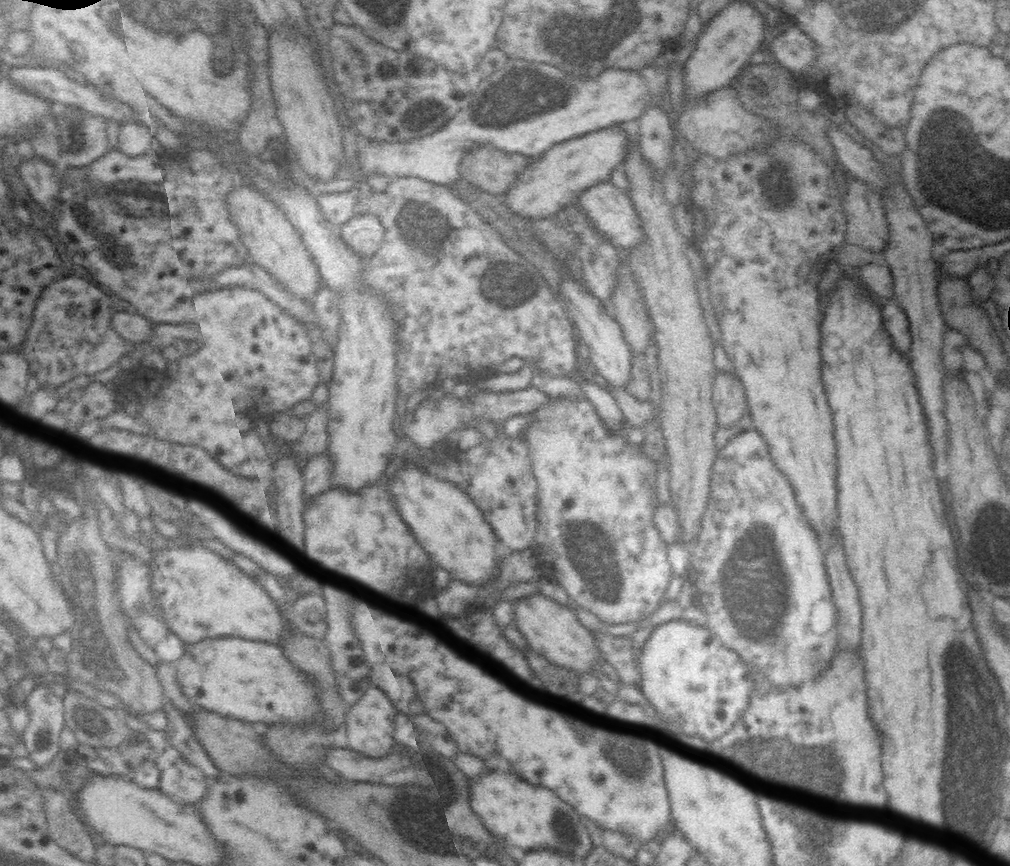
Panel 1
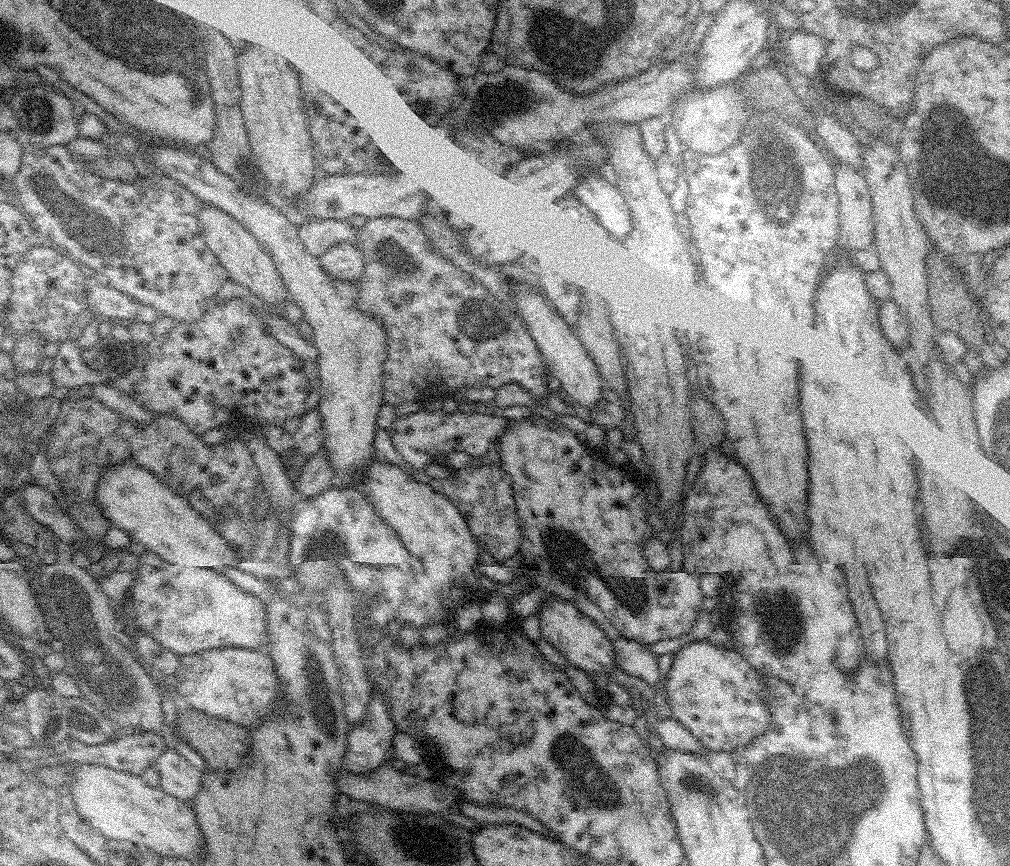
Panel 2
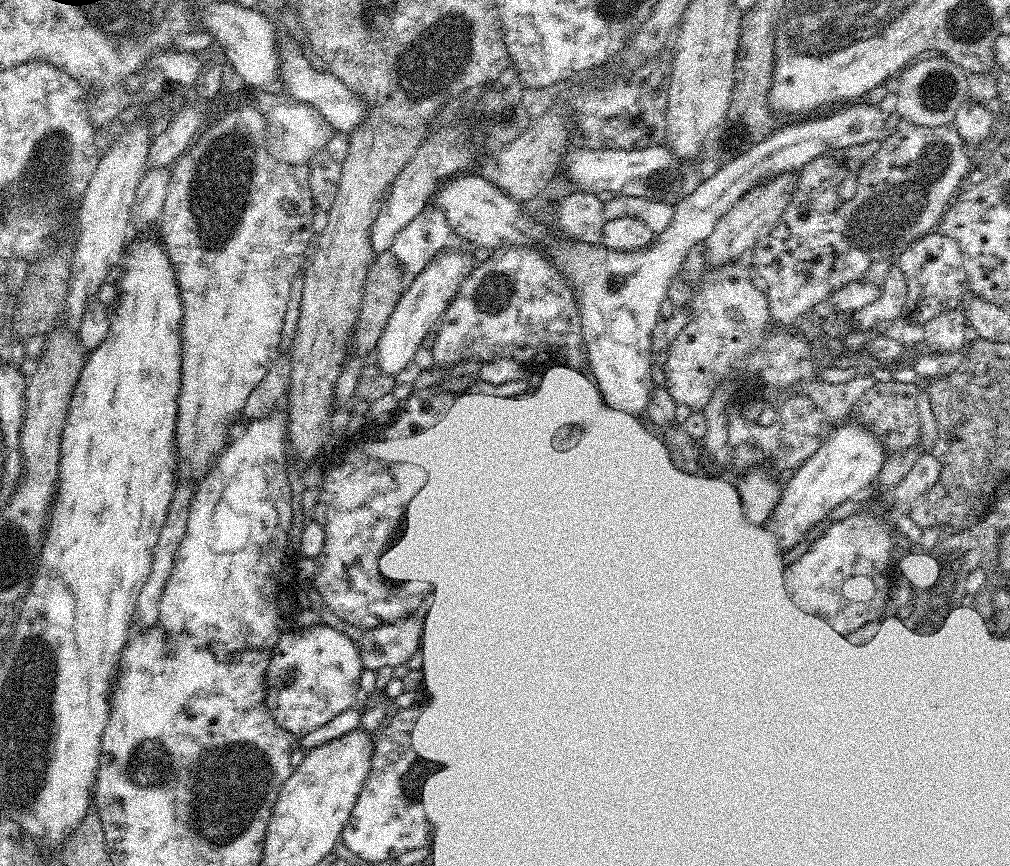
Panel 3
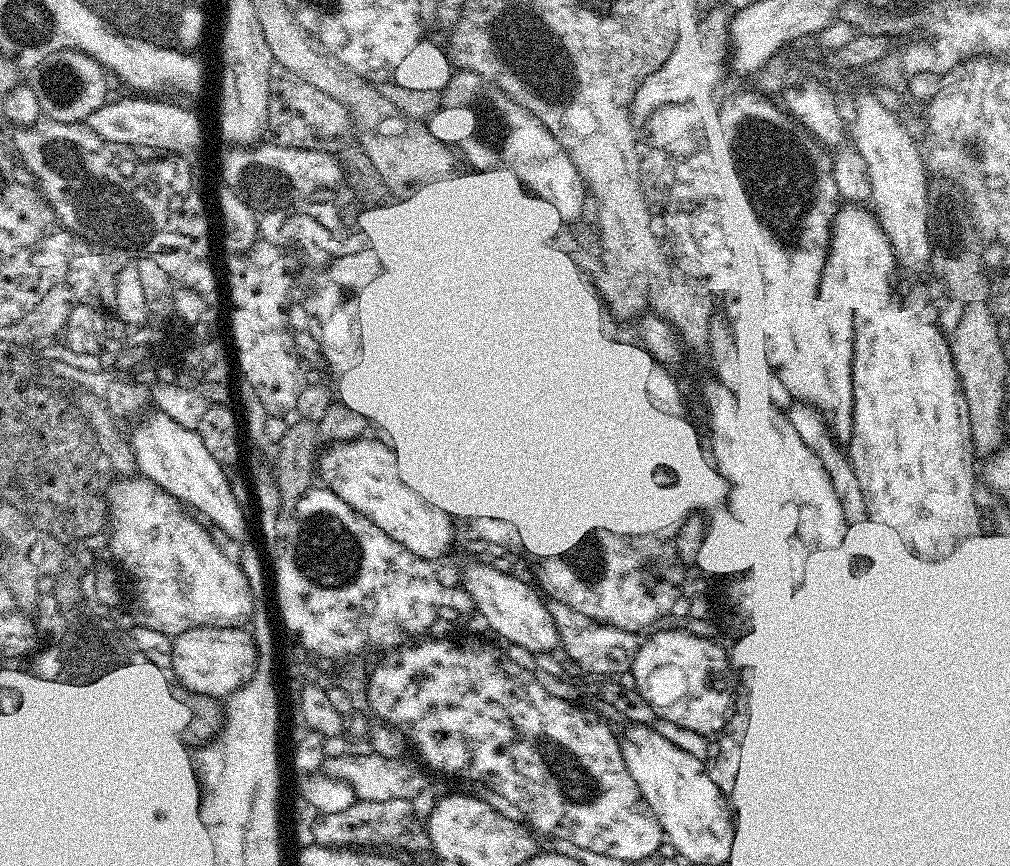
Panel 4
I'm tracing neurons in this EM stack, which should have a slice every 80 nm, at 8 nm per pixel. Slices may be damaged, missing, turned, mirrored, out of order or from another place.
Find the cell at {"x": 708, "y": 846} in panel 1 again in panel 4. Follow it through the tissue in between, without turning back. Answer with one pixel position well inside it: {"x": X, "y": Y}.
{"x": 694, "y": 812}

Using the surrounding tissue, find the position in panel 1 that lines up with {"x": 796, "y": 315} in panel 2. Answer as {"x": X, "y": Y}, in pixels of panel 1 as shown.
{"x": 801, "y": 312}

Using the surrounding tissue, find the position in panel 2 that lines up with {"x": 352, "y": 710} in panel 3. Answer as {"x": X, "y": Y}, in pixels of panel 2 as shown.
{"x": 672, "y": 723}

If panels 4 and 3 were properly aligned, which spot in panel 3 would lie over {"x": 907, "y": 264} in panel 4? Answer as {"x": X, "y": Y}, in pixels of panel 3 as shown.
{"x": 99, "y": 267}

